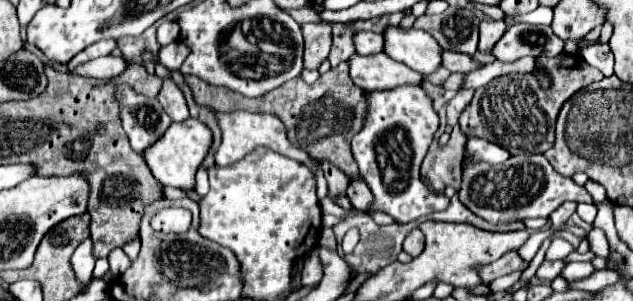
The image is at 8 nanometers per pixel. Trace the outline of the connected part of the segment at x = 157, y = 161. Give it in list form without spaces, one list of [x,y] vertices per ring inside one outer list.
[[[186,119],[182,123],[172,123],[160,141],[156,141],[150,149],[146,149],[144,159],[150,165],[154,177],[166,187],[178,187],[184,191],[194,191],[196,187],[196,171],[202,165],[212,145],[212,131],[198,119]]]

